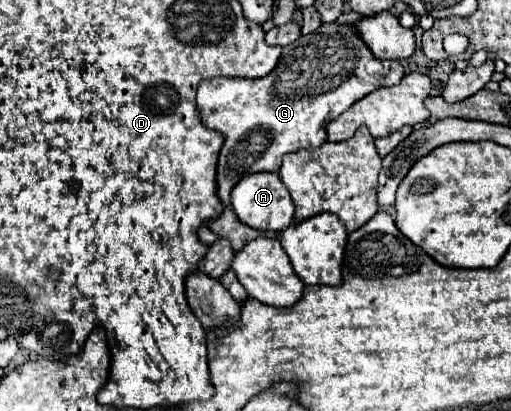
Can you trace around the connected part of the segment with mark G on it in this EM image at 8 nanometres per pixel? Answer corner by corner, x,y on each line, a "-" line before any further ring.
322,24
320,32
300,36
296,42
284,46
278,60
278,68
264,78
212,78
202,80
196,94
196,108
206,128
224,134
224,146
216,166
216,194
222,206
230,204
230,192
248,174
278,172
282,156
300,148
318,148
326,142
326,124
338,118
354,102
378,90
380,86
398,84
404,76
404,68
394,60
376,60
366,44
356,36
350,24

